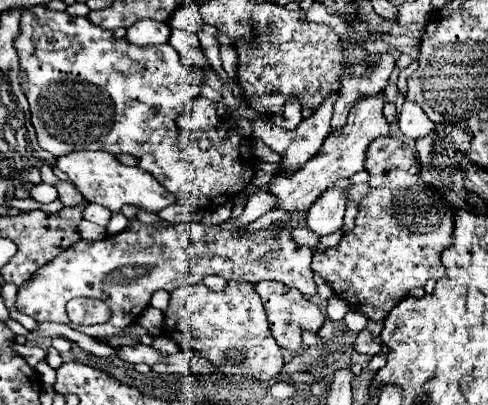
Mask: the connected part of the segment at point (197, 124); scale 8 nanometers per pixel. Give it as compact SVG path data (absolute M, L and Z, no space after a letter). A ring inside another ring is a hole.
M197 96L197 100L193 100L189 104L191 108L181 116L181 128L185 130L209 130L217 124L217 104Z

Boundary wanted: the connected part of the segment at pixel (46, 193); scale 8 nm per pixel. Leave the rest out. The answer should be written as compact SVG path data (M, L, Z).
M41 182L29 190L29 198L39 204L49 204L49 202L57 200L57 190L55 190L55 186Z

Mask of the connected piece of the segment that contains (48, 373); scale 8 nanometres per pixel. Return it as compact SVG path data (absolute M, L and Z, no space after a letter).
M45 359L41 360L35 371L39 374L40 380L44 384L53 385L56 382L56 371L52 369L46 362Z

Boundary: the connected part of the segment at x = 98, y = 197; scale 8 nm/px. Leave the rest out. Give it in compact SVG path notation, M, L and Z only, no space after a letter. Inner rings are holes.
M75 152L57 158L55 166L69 176L69 180L75 184L75 188L83 194L87 202L101 204L109 208L111 214L119 214L125 204L157 214L159 210L177 202L177 196L173 196L161 184L157 184L157 180L151 174L147 174L137 166L119 164L117 158L109 152Z

